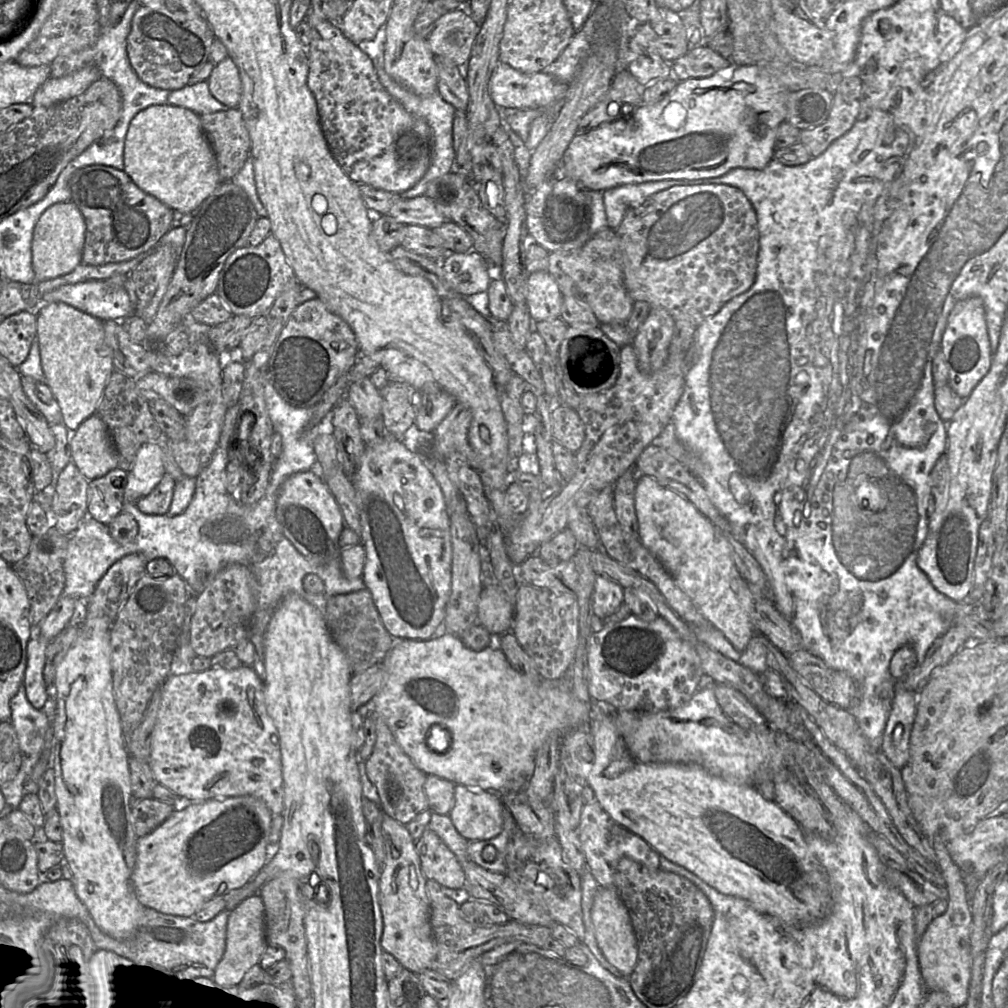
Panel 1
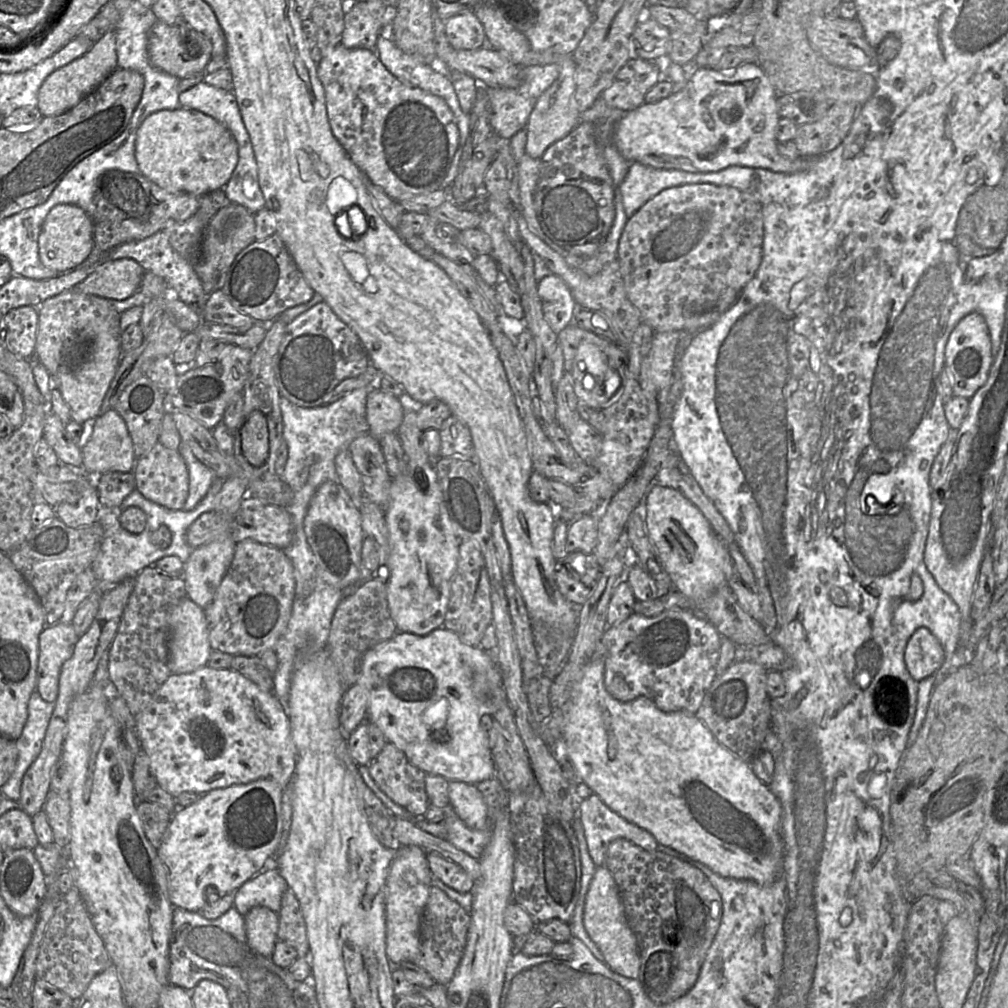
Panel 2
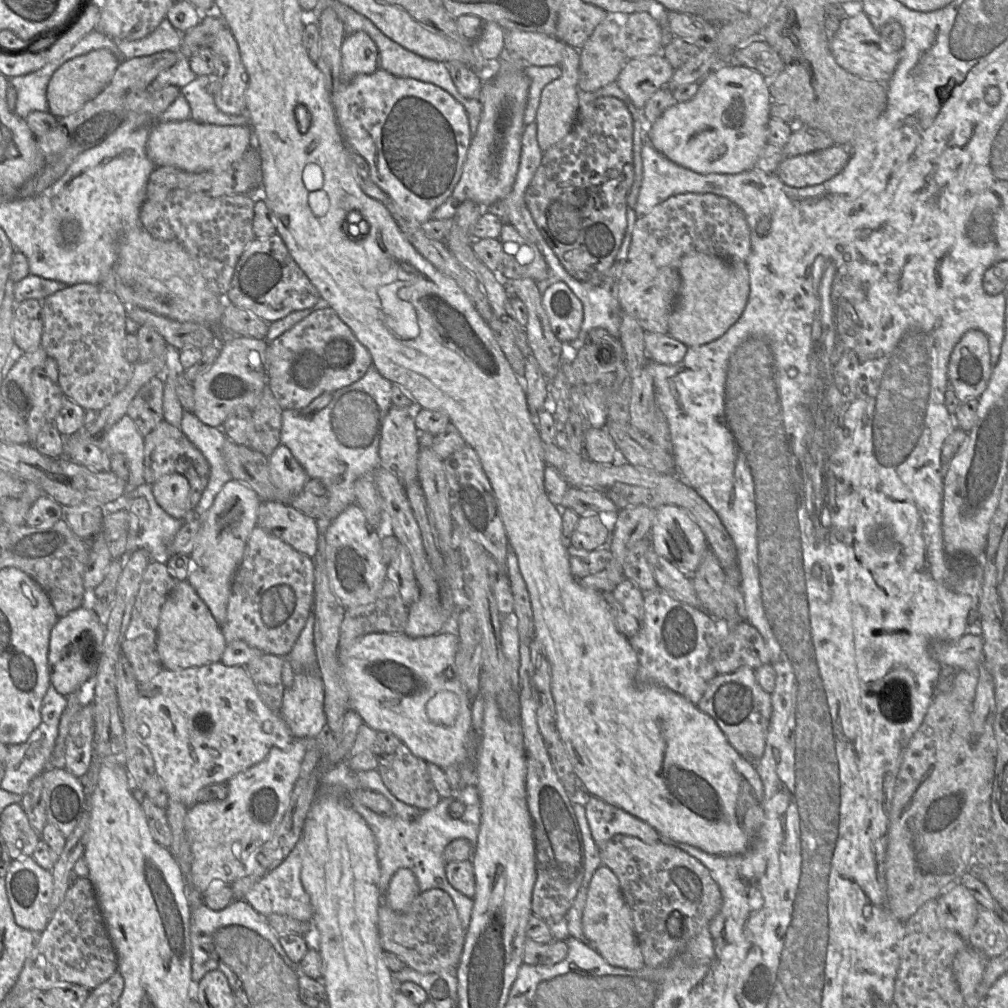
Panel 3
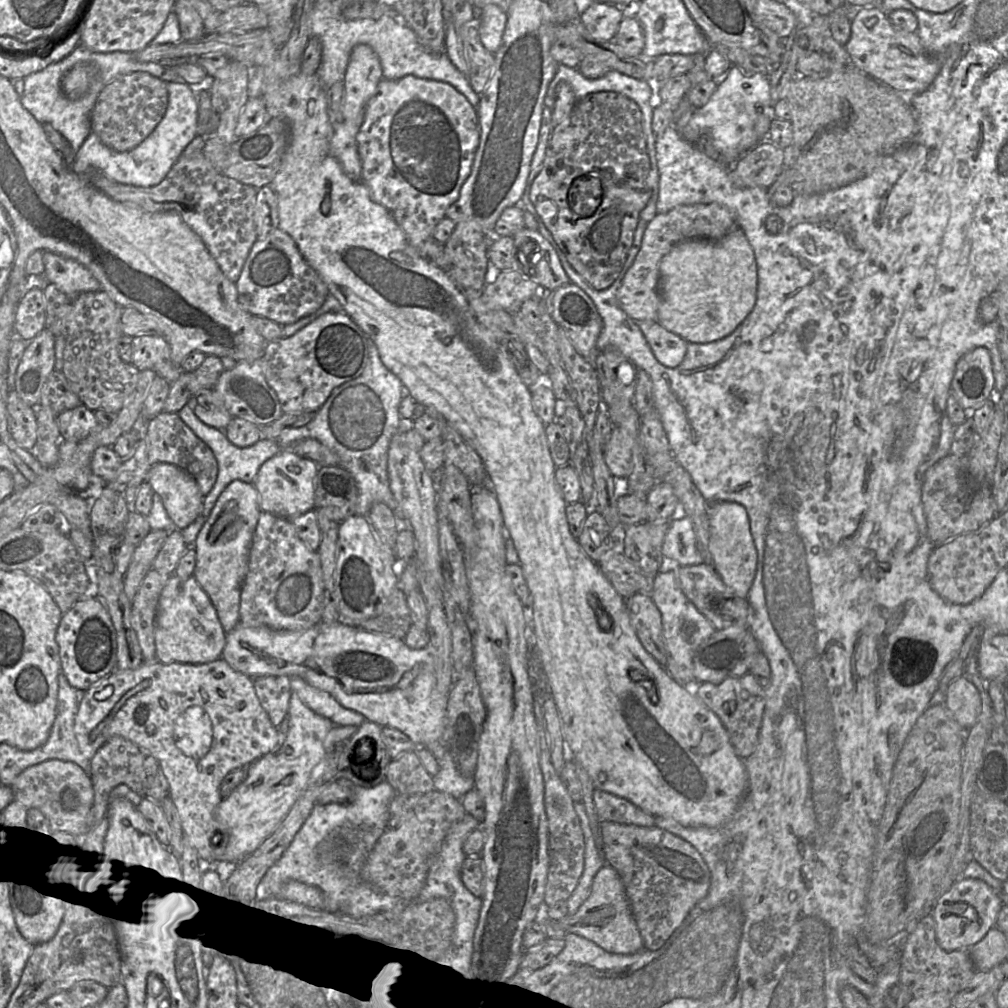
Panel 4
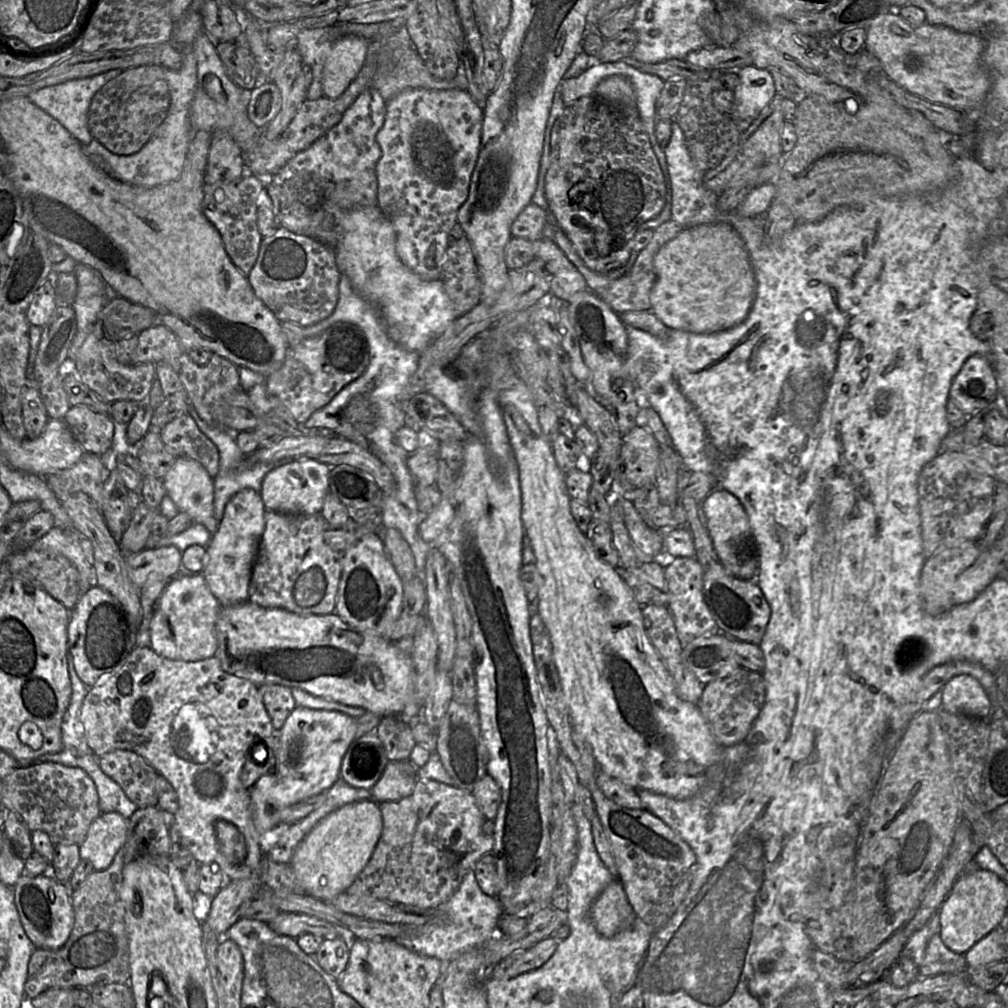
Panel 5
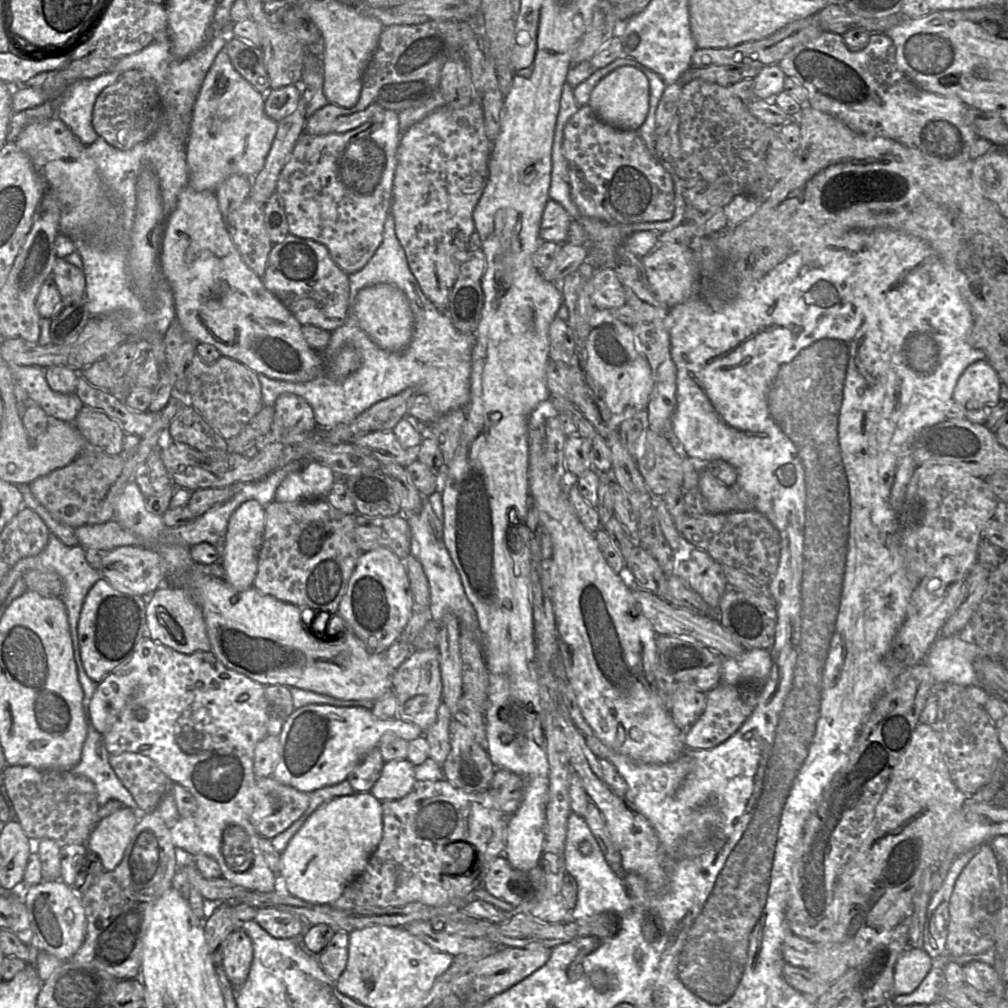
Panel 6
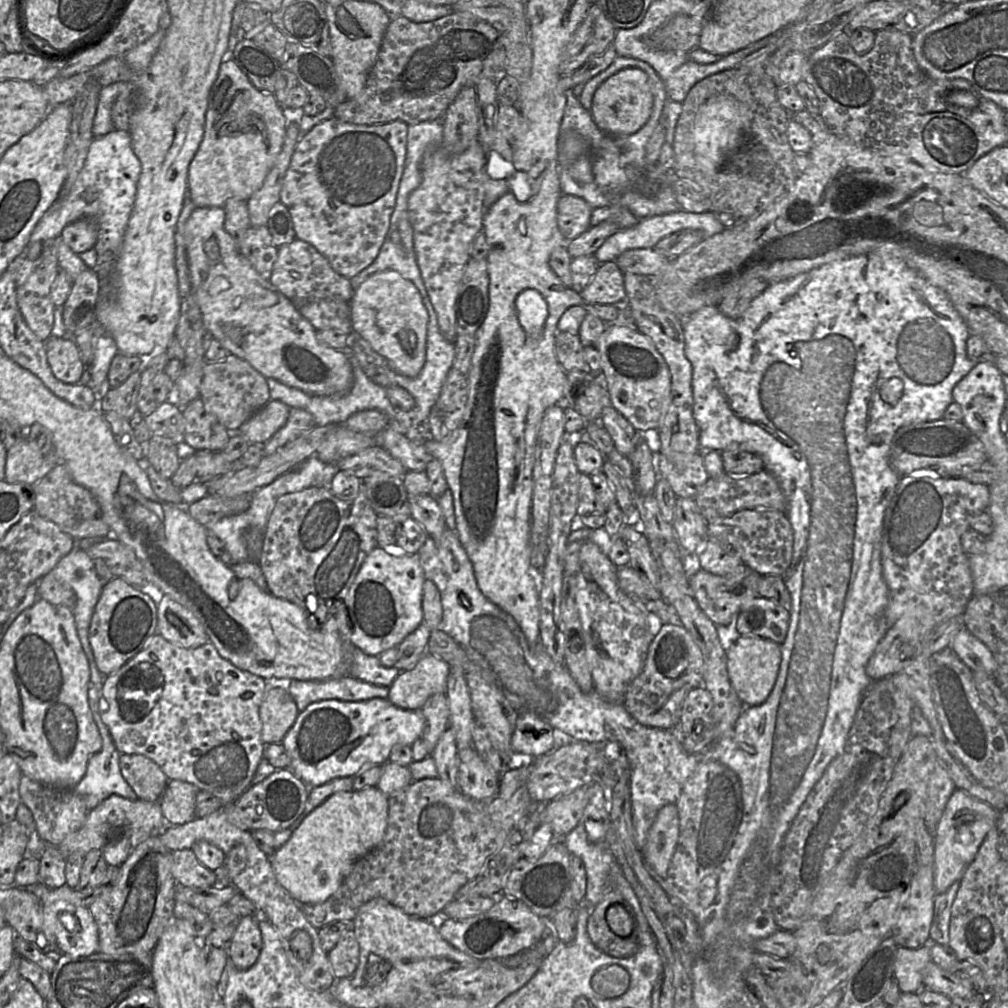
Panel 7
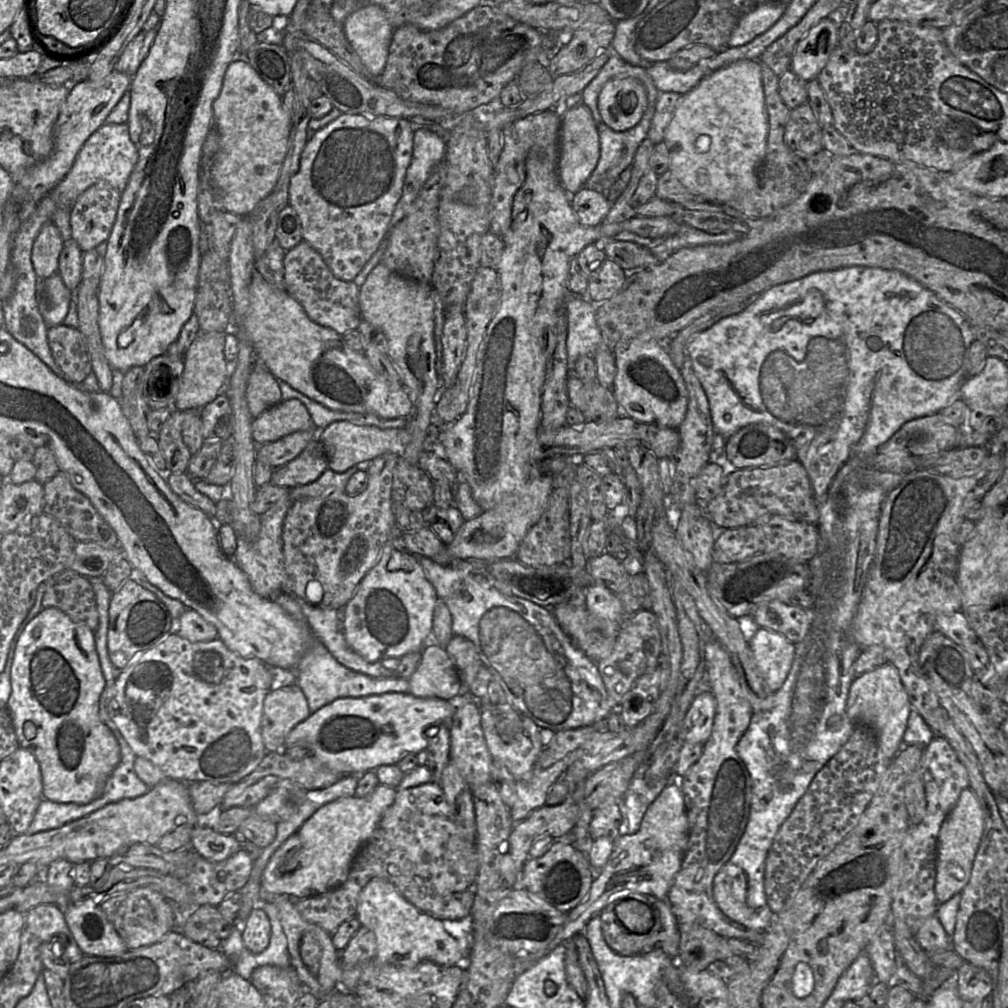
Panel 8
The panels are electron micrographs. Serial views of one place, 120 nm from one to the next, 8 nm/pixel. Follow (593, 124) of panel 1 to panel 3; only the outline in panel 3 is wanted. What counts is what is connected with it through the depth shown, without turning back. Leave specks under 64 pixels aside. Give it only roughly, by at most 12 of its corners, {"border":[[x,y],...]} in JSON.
{"border":[[662,54],[627,60],[616,79],[638,109],[669,85]]}

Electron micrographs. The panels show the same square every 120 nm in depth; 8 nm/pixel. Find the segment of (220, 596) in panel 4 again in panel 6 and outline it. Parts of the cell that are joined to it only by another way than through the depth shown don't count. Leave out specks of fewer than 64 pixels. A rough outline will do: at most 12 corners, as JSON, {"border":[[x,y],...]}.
{"border":[[256,500],[231,515],[220,562],[234,588],[252,586],[265,527]]}

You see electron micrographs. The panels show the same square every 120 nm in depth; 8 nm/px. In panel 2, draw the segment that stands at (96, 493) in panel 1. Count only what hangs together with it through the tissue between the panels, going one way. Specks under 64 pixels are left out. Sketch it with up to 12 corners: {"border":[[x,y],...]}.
{"border":[[107,472],[92,481],[101,506],[120,507],[135,490],[130,472]]}

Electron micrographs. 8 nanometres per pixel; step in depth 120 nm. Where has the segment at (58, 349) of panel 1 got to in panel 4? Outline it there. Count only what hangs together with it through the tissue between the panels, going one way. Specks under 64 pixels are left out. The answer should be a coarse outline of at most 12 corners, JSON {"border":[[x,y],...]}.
{"border":[[104,290],[43,292],[62,372],[90,410],[118,412],[140,374],[119,356]]}

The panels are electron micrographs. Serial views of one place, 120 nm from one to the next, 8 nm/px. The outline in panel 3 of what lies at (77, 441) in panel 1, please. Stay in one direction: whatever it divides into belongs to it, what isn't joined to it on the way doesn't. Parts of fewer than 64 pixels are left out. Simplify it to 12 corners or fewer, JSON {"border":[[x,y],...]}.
{"border":[[123,416],[101,438],[109,455],[125,456],[127,490],[144,483],[144,437]]}

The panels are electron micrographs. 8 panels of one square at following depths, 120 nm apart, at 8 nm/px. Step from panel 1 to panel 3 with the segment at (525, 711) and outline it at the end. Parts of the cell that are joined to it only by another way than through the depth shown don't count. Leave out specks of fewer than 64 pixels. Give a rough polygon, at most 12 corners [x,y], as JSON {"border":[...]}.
{"border":[[457,612],[427,637],[342,651],[354,709],[418,758],[460,766],[471,700]]}

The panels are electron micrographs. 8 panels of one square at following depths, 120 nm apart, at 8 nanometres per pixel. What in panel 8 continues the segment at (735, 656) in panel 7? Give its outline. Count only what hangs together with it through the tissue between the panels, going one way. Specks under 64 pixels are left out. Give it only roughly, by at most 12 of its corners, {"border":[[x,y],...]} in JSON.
{"border":[[759,628],[748,641],[767,693],[791,669],[795,643]]}

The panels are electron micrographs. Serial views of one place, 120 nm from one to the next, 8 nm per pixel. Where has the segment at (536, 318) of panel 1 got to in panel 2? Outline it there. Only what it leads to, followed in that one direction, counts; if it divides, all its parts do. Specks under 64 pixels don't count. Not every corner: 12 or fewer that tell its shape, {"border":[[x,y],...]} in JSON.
{"border":[[560,277],[538,281],[543,316],[555,333],[571,325],[576,303]]}

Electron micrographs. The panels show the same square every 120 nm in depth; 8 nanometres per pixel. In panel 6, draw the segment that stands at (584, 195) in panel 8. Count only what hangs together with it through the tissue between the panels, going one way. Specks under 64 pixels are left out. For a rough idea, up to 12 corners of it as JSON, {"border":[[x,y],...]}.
{"border":[[548,200],[540,237],[562,244],[573,218],[558,202]]}

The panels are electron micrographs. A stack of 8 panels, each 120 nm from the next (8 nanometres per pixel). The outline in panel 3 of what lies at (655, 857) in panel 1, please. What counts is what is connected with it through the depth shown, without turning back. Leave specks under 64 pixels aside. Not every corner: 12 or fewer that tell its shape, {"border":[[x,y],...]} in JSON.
{"border":[[597,796],[585,809],[600,849],[616,834],[660,842],[653,827]]}

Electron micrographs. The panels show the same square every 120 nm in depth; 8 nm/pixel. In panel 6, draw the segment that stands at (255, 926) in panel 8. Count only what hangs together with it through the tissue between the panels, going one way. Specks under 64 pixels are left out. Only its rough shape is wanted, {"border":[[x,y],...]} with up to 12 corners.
{"border":[[235,929],[224,942],[222,966],[236,990],[248,977],[253,945]]}

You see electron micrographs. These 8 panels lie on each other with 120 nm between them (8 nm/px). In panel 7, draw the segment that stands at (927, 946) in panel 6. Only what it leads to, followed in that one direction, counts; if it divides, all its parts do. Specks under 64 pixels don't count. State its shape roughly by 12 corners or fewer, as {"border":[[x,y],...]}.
{"border":[[955,881],[934,899],[929,941],[949,943],[952,904],[960,887]]}

